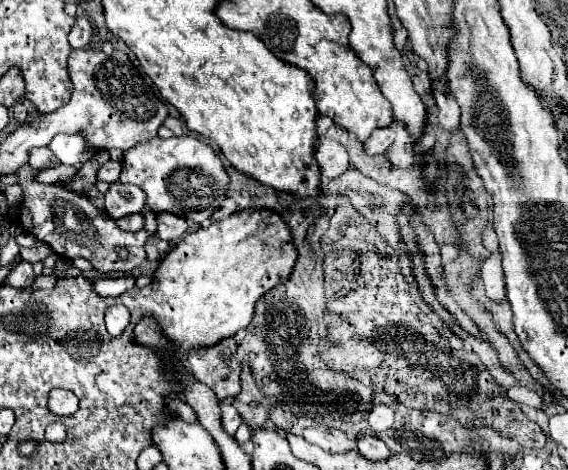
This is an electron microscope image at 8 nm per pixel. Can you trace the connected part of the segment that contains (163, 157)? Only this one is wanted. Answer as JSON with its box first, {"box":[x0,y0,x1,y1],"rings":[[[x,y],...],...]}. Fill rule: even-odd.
{"box":[121,135,229,223],"rings":[[[191,135],[149,141],[147,145],[137,145],[135,149],[125,151],[121,169],[121,181],[139,185],[147,193],[147,207],[155,213],[169,211],[191,219],[195,223],[203,223],[215,209],[221,207],[225,197],[223,187],[229,183],[223,163],[213,153],[213,149]]]}

